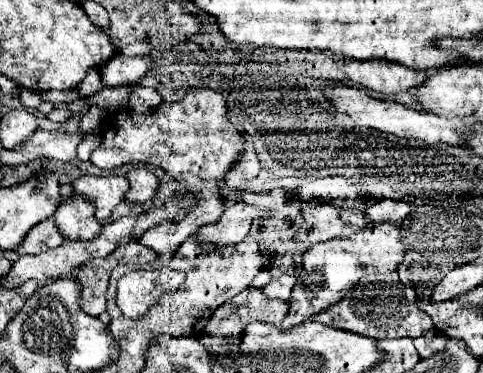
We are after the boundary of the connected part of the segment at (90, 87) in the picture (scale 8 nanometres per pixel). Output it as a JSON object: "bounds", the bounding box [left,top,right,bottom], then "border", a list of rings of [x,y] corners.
{"bounds":[76,69,102,97],"border":[[[98,69],[88,71],[88,75],[80,81],[80,87],[76,87],[76,89],[78,89],[80,97],[90,97],[90,95],[94,95],[96,91],[100,91],[100,89],[102,89],[102,83],[100,83],[100,73],[98,73]]]}

